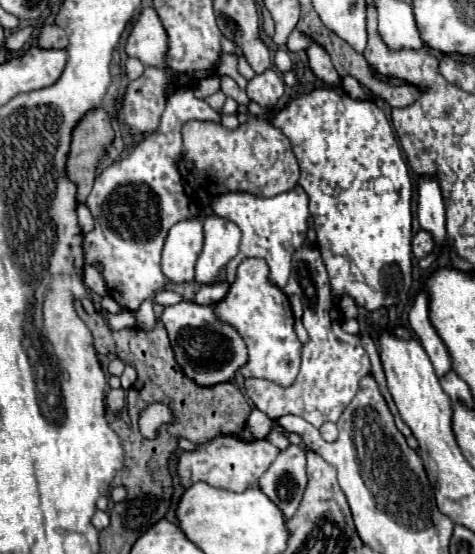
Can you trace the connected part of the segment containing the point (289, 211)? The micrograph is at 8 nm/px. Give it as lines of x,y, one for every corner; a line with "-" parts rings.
298,185
292,191
280,193
276,197
260,199
248,193
226,193
218,195
212,201
212,209
218,217
226,217
228,221
236,223
242,231
242,241
240,241
240,251
238,255
226,265
226,277
228,283
236,281
236,269
244,259
256,257
264,259
270,267
270,279
276,287
284,287
288,277
290,277
290,267
292,267
292,255
306,243
306,219
308,219
308,195
306,191

